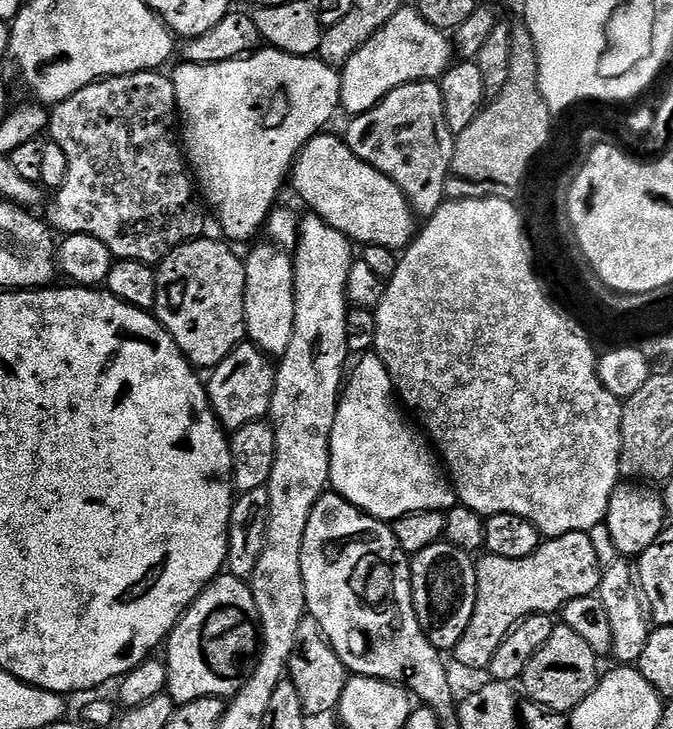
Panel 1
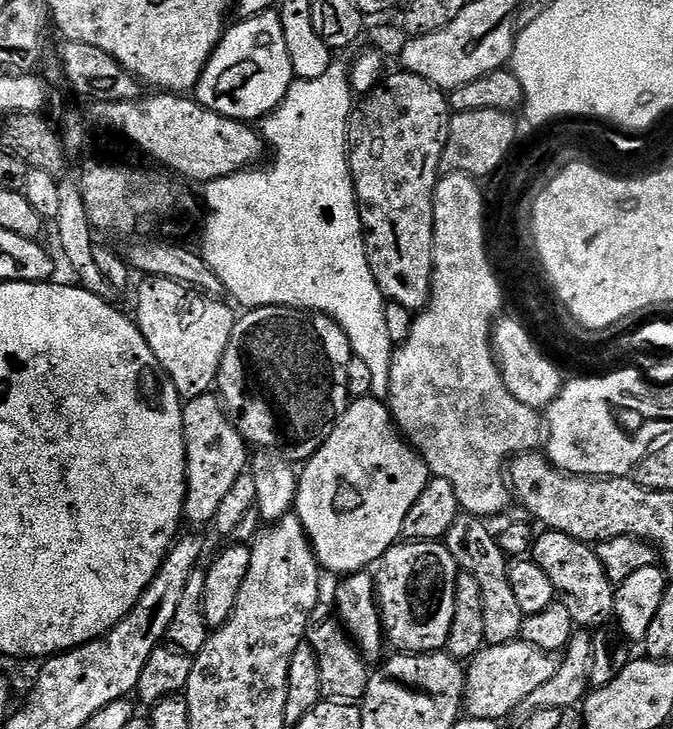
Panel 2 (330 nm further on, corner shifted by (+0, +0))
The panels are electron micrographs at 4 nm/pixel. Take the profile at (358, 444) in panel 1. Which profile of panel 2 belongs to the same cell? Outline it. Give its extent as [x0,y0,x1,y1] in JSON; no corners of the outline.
[295,394,430,573]

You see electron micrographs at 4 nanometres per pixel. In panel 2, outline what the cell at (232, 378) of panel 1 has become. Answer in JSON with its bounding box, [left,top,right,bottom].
[184,394,250,526]

